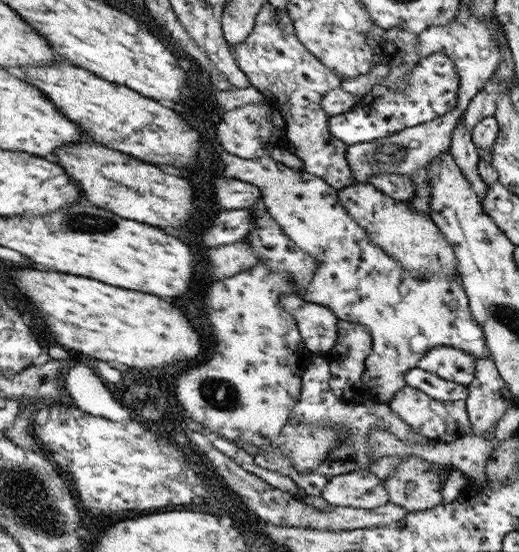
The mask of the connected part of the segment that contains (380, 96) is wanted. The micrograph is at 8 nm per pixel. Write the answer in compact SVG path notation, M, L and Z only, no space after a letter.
M442 50L422 58L419 64L404 75L406 91L390 91L383 85L376 85L371 92L364 95L362 104L348 113L331 117L328 126L331 127L332 137L348 145L356 145L360 142L372 142L383 140L386 136L392 136L394 132L428 123L440 116L452 111L457 104L459 80L456 74L454 61Z

